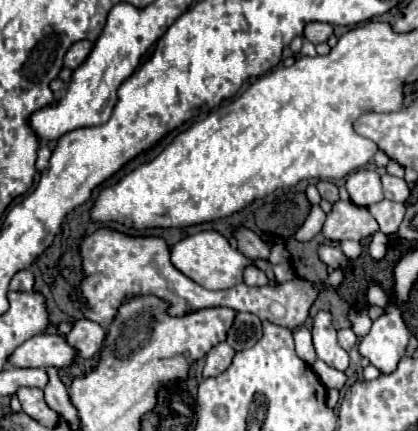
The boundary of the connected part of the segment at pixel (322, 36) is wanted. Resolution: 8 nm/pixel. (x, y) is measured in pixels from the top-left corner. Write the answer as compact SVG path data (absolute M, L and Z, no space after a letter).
M310 22L310 24L304 28L304 38L308 38L312 44L326 42L330 36L332 36L332 26L330 26L330 24Z

